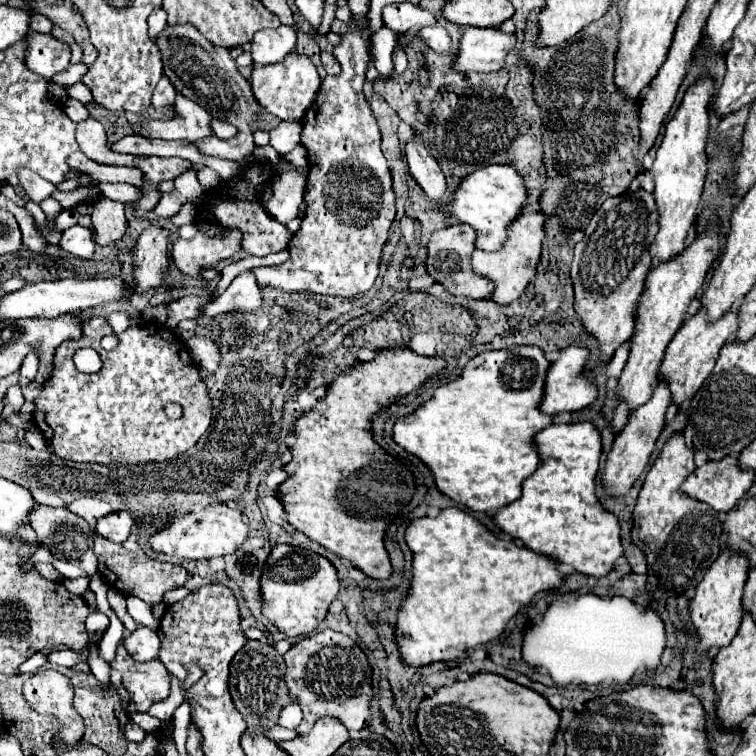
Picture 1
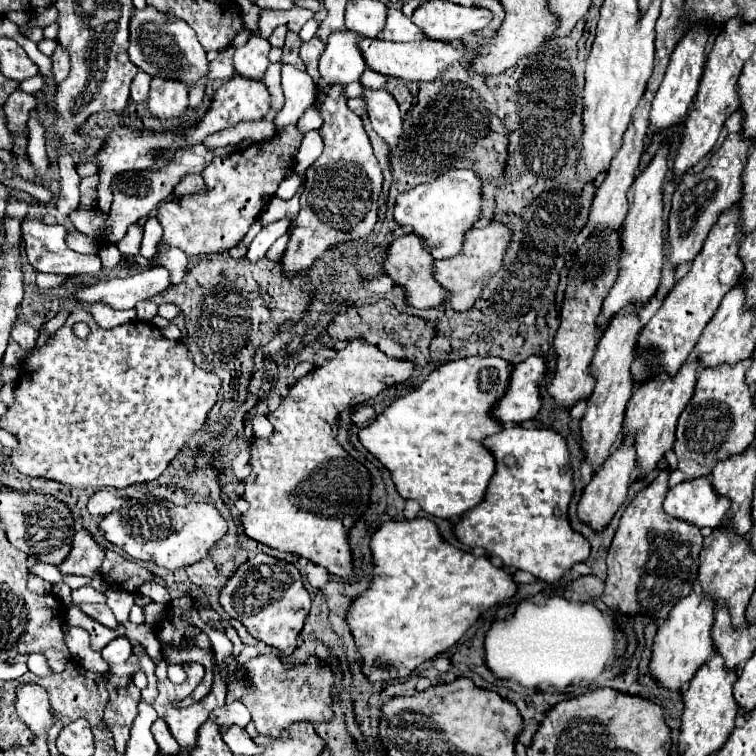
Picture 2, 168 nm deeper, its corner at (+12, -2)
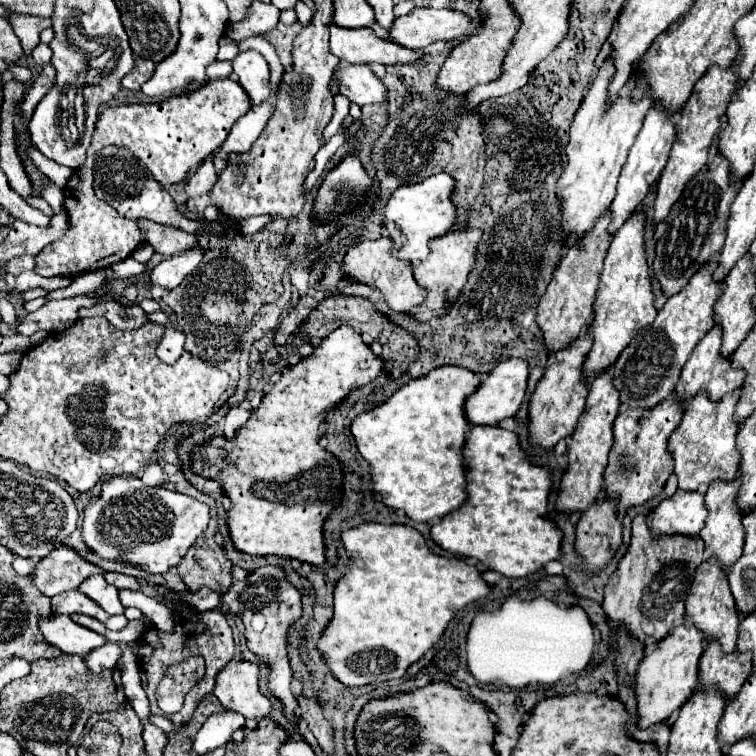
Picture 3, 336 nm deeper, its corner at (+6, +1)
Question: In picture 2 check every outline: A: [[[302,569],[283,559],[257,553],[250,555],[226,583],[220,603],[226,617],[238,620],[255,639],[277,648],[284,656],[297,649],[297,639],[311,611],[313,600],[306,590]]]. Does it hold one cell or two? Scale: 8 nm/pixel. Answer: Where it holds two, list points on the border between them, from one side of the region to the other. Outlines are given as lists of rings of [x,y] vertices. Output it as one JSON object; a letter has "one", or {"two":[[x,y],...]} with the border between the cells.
{"A":"one"}

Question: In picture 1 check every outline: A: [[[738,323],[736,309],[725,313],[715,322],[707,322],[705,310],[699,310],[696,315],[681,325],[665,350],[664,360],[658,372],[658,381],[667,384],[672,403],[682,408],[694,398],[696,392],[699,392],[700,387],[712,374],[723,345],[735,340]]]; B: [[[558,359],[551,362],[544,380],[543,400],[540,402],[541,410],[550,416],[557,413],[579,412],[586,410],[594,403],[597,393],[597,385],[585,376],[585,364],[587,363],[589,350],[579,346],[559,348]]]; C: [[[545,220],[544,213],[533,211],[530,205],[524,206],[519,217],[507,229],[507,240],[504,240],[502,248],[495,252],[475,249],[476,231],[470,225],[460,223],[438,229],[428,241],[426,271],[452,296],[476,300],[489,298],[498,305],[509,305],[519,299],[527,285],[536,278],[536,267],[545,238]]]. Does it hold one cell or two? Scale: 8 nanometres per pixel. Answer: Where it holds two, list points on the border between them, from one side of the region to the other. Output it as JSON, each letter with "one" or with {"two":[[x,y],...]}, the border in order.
{"A":"one","B":"one","C":{"two":[[475,249],[471,253],[469,265],[477,274],[485,276],[493,284],[489,297]]}}

